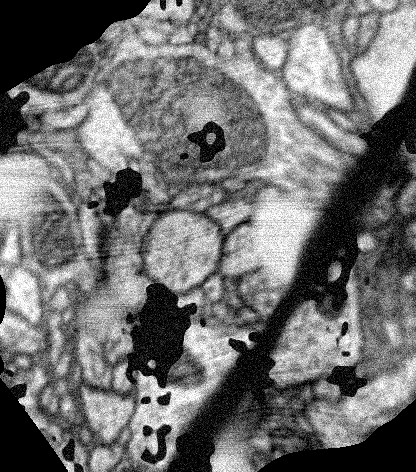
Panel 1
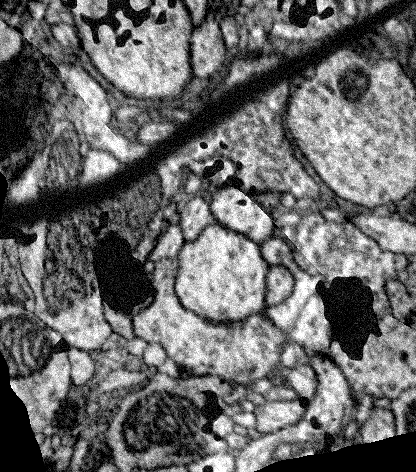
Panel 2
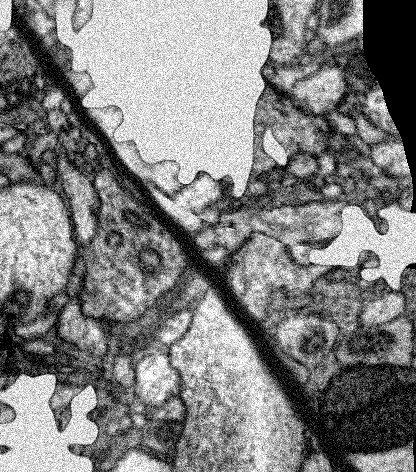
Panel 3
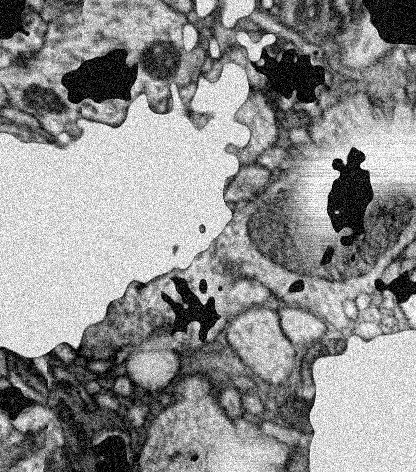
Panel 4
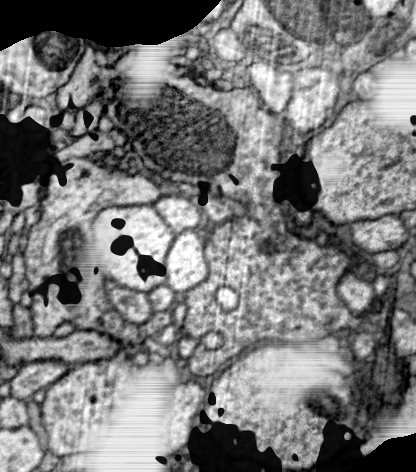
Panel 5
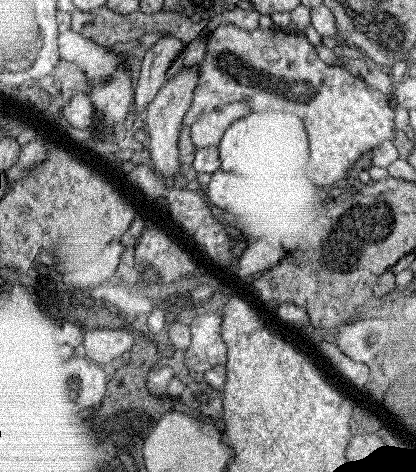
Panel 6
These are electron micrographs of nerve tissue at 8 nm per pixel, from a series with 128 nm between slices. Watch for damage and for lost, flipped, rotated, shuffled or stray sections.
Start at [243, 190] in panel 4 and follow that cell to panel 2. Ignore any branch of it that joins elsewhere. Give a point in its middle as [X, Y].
[239, 353]

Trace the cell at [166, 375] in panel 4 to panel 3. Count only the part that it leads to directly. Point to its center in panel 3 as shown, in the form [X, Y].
[157, 383]

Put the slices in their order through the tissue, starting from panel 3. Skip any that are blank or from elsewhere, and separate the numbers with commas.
3, 6, 5, 2, 1, 4

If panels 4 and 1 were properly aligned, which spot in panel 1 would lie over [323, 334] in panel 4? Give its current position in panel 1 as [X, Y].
[264, 39]

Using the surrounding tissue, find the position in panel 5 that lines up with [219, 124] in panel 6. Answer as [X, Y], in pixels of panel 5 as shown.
[126, 297]

